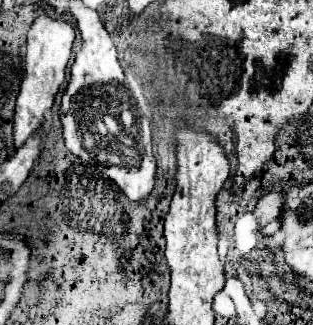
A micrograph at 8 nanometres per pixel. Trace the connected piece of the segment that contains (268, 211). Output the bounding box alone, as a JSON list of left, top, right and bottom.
[253,192,283,236]

